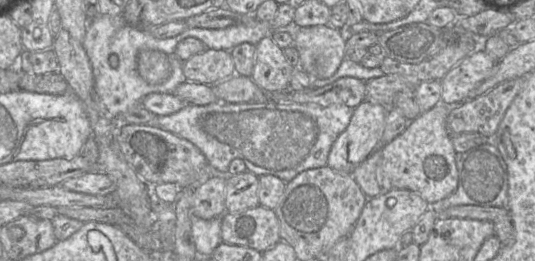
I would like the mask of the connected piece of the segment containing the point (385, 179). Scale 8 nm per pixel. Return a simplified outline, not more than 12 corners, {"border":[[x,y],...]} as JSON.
{"border":[[452,106],[421,113],[351,172],[368,199],[457,189]]}

